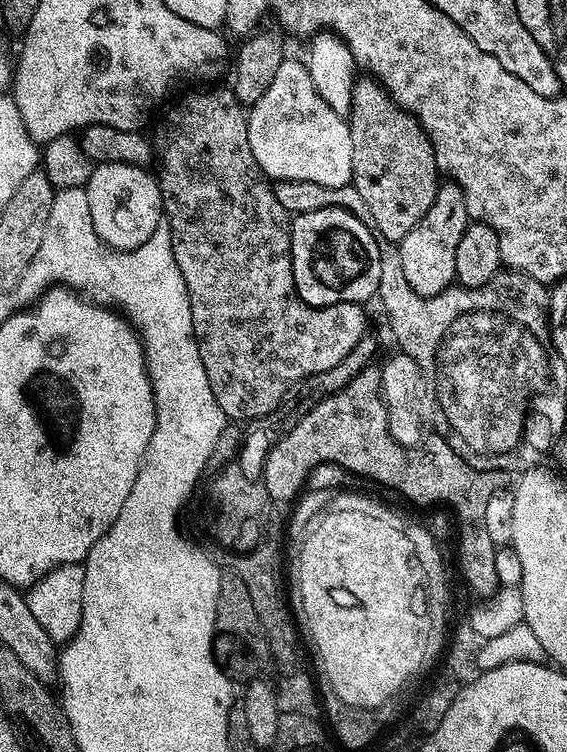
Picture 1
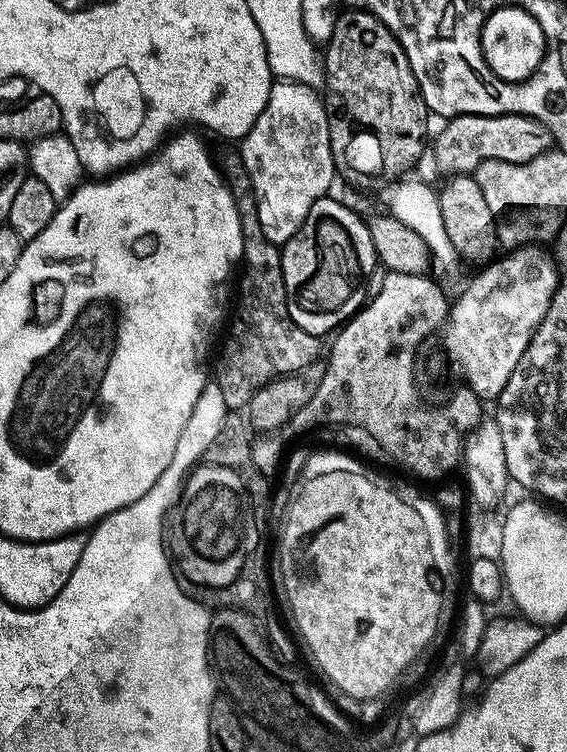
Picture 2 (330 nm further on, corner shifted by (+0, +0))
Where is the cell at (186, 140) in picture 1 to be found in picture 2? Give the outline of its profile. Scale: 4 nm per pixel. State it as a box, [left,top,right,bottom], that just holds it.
[214,238,321,410]

